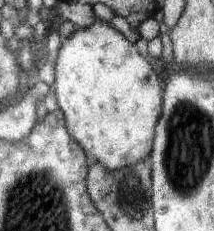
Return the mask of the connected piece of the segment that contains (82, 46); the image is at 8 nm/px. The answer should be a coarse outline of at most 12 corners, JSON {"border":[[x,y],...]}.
{"border":[[97,17],[61,43],[52,89],[88,159],[152,153],[163,83]]}

